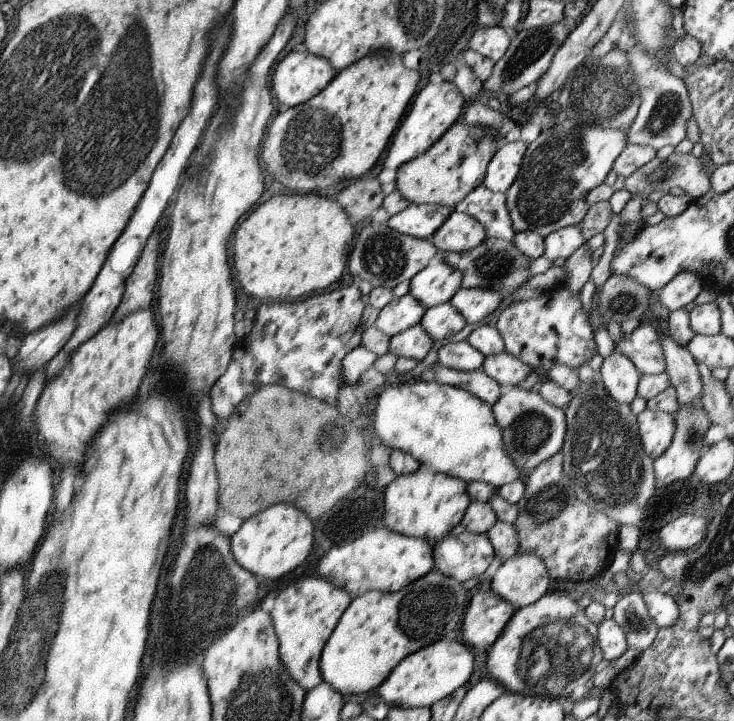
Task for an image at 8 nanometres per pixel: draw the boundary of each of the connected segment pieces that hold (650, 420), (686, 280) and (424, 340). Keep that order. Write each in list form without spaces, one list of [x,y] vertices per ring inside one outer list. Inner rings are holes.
[[[648,408],[642,411],[637,416],[641,452],[653,459],[662,456],[676,434],[676,418],[678,412],[670,414]]]
[[[684,270],[667,282],[666,286],[657,293],[657,296],[660,298],[662,306],[666,306],[670,311],[675,311],[694,302],[696,296],[704,288],[703,279],[698,274],[692,270]]]
[[[421,324],[399,332],[389,340],[389,351],[394,356],[405,356],[414,360],[423,360],[433,347],[431,336],[425,332]]]

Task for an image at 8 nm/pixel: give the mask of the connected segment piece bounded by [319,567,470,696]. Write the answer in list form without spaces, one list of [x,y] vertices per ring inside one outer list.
[[[436,567],[398,592],[360,595],[344,611],[324,645],[319,660],[323,681],[343,696],[378,689],[408,654],[444,638],[456,639],[454,632],[462,626],[469,598],[460,581],[444,576]]]

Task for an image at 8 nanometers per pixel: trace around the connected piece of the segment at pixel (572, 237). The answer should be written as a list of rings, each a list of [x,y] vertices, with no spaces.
[[[567,226],[551,232],[544,237],[544,256],[548,260],[568,258],[585,242],[584,235],[578,226]]]

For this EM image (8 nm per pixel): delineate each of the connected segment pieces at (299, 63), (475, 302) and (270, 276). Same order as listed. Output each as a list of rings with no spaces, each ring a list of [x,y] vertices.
[[[308,51],[286,54],[272,74],[272,92],[282,109],[308,102],[337,75],[328,59]]]
[[[461,286],[449,303],[468,324],[478,324],[498,308],[501,300],[498,290]]]
[[[286,196],[258,204],[237,225],[231,241],[234,279],[260,300],[296,300],[338,282],[347,268],[356,227],[336,200]]]

